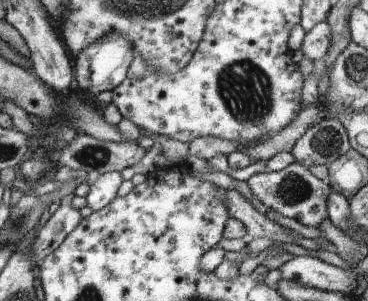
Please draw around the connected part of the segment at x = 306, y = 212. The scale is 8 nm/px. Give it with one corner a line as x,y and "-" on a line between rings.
292,163
280,171
271,173
258,173
249,180
249,187
264,205
272,208
290,218
296,218
298,222
306,226
317,227
326,217
328,208
328,195
332,190
329,181
318,179
310,170
300,163

